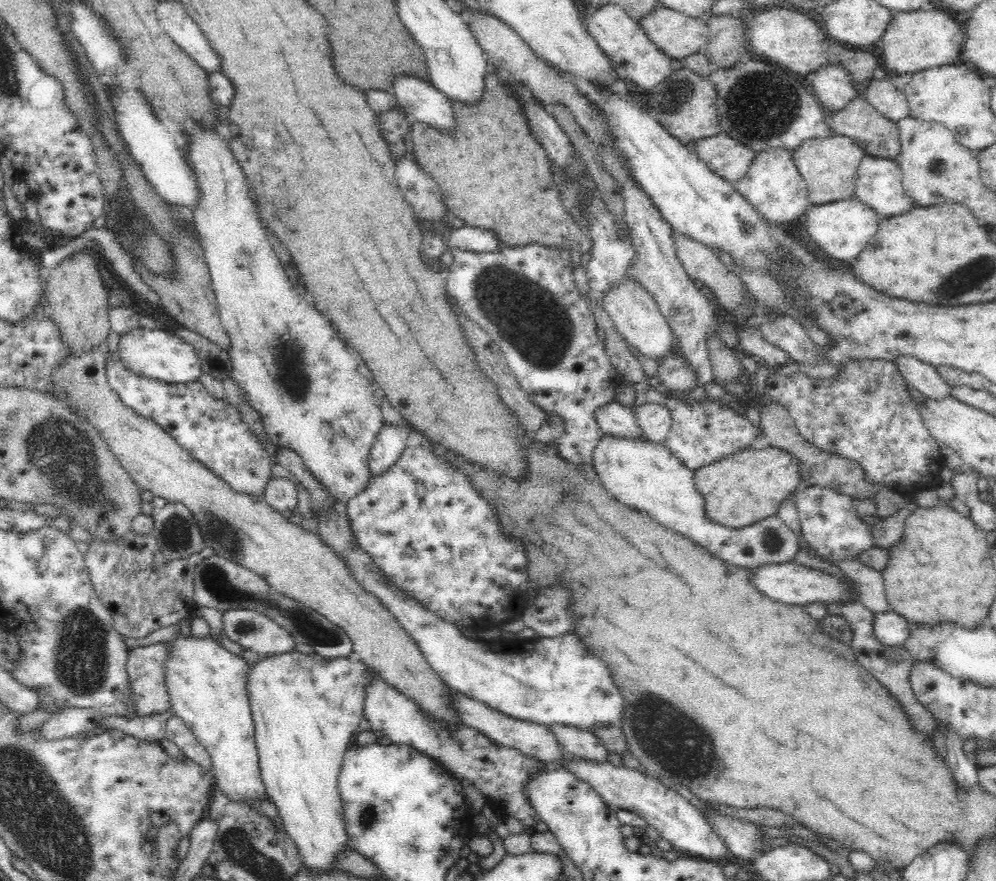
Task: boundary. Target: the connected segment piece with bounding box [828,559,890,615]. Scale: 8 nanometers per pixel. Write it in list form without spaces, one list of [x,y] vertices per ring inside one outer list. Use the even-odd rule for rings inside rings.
[[[828,560],[838,566],[841,572],[854,583],[859,592],[859,600],[874,614],[890,610],[885,597],[885,585],[882,571],[874,570],[856,560]]]

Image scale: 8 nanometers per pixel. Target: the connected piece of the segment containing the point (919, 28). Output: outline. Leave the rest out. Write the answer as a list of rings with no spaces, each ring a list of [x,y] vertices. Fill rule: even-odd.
[[[926,8],[912,12],[896,12],[880,41],[884,64],[888,70],[894,70],[896,74],[912,75],[920,70],[958,63],[956,60],[964,44],[964,34],[963,20],[960,16],[950,18],[948,14],[938,10],[926,12]]]

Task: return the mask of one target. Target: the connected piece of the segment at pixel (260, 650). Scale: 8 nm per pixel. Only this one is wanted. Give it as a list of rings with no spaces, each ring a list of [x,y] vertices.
[[[242,607],[225,610],[222,613],[222,626],[232,642],[260,656],[276,656],[295,650],[296,642],[292,641],[288,632],[255,610]]]

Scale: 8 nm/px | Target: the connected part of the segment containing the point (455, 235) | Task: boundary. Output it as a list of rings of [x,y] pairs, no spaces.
[[[464,225],[454,229],[442,237],[447,248],[459,248],[460,250],[471,250],[478,253],[500,252],[503,248],[501,240],[495,236],[495,232]]]

